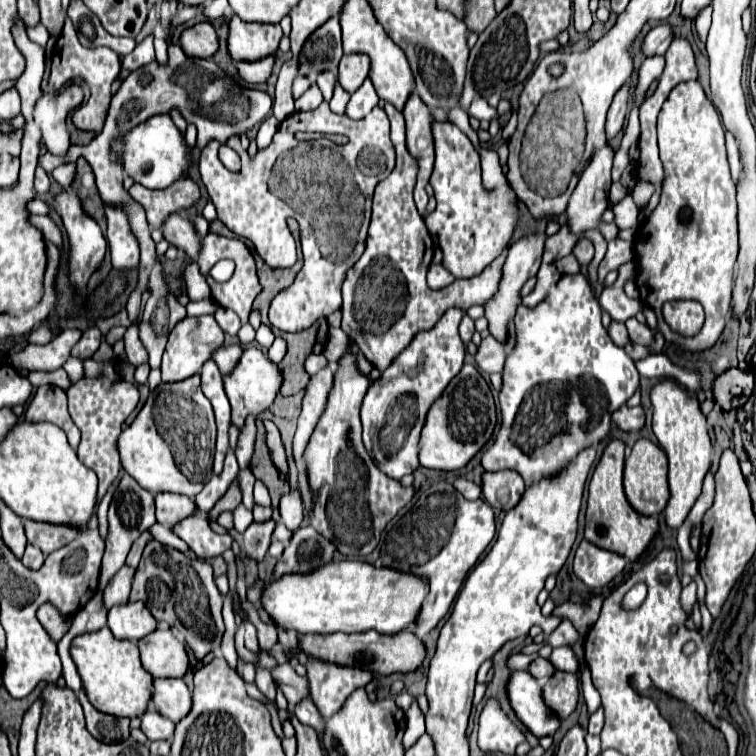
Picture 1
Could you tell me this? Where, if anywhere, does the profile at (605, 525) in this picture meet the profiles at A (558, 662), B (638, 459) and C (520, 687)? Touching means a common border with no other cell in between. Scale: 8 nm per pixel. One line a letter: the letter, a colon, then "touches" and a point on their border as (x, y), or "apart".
A: apart
B: touches (626, 497)
C: apart

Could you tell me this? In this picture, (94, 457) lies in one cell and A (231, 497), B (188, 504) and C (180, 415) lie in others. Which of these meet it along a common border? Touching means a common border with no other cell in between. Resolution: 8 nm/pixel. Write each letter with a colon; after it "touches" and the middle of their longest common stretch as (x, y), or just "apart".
A: apart
B: apart
C: touches (119, 448)

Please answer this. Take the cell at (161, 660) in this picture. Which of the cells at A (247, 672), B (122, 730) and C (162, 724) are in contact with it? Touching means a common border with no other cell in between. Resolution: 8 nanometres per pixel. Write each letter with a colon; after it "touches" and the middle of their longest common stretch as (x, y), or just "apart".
A: apart
B: apart
C: apart

